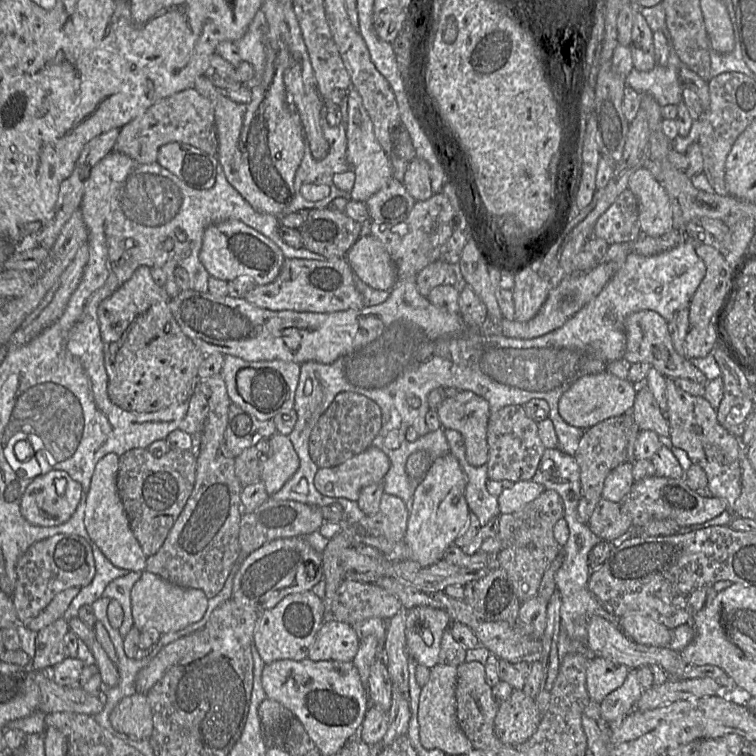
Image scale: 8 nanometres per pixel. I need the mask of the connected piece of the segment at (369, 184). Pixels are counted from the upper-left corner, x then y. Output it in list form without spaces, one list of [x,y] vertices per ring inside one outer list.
[[[350,85],[347,90],[349,92],[349,100],[346,126],[346,159],[351,170],[355,173],[354,185],[349,192],[349,200],[366,202],[393,177],[393,169],[390,163],[390,157],[386,154],[375,137],[373,123],[363,106],[361,96],[352,85]]]

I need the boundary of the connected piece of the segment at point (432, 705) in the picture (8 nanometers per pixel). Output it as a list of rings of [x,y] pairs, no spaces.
[[[442,664],[433,666],[430,668],[428,682],[421,687],[418,702],[417,722],[422,745],[427,749],[442,750],[447,755],[463,755],[474,749],[457,722],[456,684],[457,666]]]

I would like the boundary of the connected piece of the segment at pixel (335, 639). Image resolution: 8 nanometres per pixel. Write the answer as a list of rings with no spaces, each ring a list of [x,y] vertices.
[[[327,618],[316,634],[307,658],[312,661],[352,662],[359,644],[359,636],[352,625]]]

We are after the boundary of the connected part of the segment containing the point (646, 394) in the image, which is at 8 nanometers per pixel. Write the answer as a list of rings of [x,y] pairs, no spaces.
[[[644,385],[638,387],[633,407],[631,409],[633,421],[639,429],[651,430],[660,436],[661,444],[672,448],[669,439],[669,421],[666,414],[659,407],[652,392]]]

